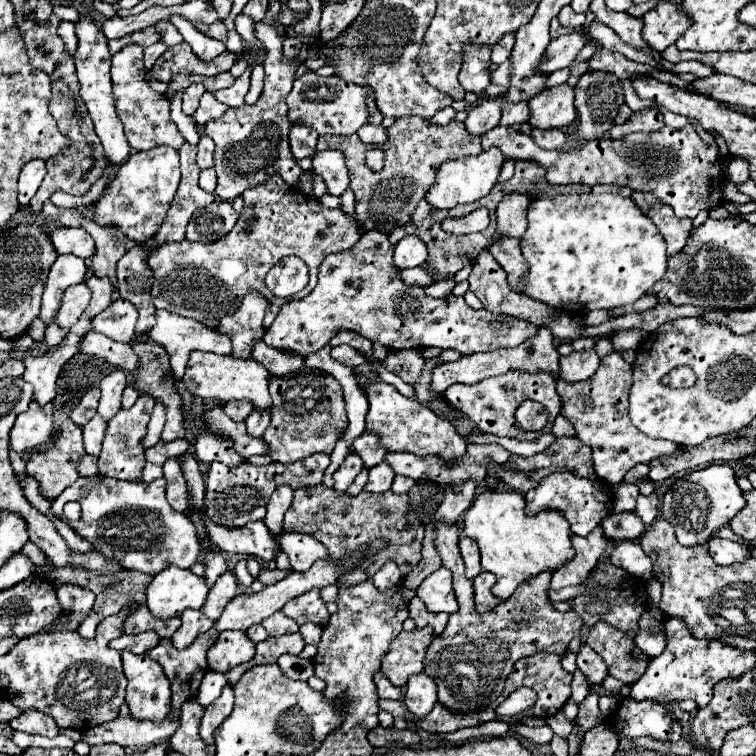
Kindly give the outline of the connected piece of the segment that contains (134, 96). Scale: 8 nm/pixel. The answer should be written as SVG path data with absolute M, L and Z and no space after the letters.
M129 44L127 48L113 54L113 66L111 66L111 80L113 80L113 96L115 96L115 108L117 116L125 126L125 136L129 146L139 150L149 150L161 144L179 148L185 138L179 134L175 122L169 118L169 100L153 90L149 90L149 84L145 80L145 66L143 66L143 50L141 46Z

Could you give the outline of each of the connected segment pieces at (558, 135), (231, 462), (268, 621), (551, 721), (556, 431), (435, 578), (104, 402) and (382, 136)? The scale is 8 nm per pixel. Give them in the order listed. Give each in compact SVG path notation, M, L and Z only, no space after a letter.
M533 130L533 140L545 150L557 150L565 144L565 134L561 130Z
M199 434L195 438L195 456L199 462L209 466L211 462L221 462L225 466L239 466L245 462L241 454L235 454L235 448L227 438L215 438L215 434Z
M275 612L269 618L265 618L261 622L267 630L269 636L283 636L283 634L291 634L291 632L299 632L299 624L291 618L287 618L283 612Z
M557 712L557 714L549 716L549 718L547 718L547 724L551 726L551 730L553 730L557 736L563 736L563 738L567 738L569 732L573 730L573 724L565 718L563 712Z
M561 414L555 418L555 424L553 424L553 436L557 438L563 438L563 436L577 436L575 434L575 428L571 426L571 422L567 422L567 418L563 418Z
M445 566L427 576L417 588L417 596L425 602L429 612L447 612L453 614L459 610L455 592L451 586L451 570Z
M113 370L109 376L101 380L101 400L99 400L99 416L109 422L121 408L121 394L127 386L127 376L123 370Z
M363 126L363 130L357 132L359 138L365 144L373 144L373 146L381 146L387 140L387 128L385 126Z

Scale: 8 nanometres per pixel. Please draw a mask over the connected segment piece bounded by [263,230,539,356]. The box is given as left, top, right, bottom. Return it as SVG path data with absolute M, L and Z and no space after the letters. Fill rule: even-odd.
M369 230L351 250L327 256L319 266L319 282L313 292L303 300L287 302L281 308L273 324L265 330L265 344L309 356L325 346L337 330L347 328L393 352L437 346L443 350L453 348L461 354L475 354L497 348L515 348L539 332L539 328L527 320L473 310L461 296L449 294L445 298L431 298L425 294L425 288L405 284L399 278L399 268L391 262L393 248L387 234ZM493 320L507 322L511 326L509 334L495 334L489 326Z

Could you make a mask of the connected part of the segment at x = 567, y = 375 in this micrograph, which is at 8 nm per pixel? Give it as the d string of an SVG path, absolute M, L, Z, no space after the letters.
M595 348L583 352L571 352L569 356L561 356L561 378L567 382L579 382L591 378L601 364Z

